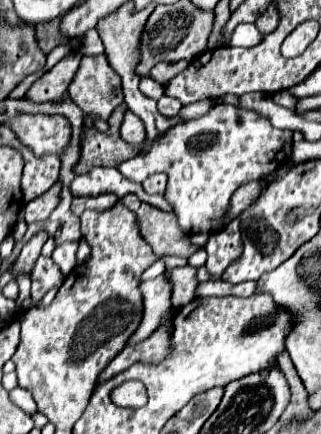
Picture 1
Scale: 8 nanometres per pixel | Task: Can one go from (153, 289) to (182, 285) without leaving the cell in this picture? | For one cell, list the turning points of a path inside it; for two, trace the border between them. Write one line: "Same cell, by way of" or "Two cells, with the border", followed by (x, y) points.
Two cells, with the border (165, 274), (170, 276), (171, 284), (173, 287), (172, 303), (173, 306), (177, 309)

